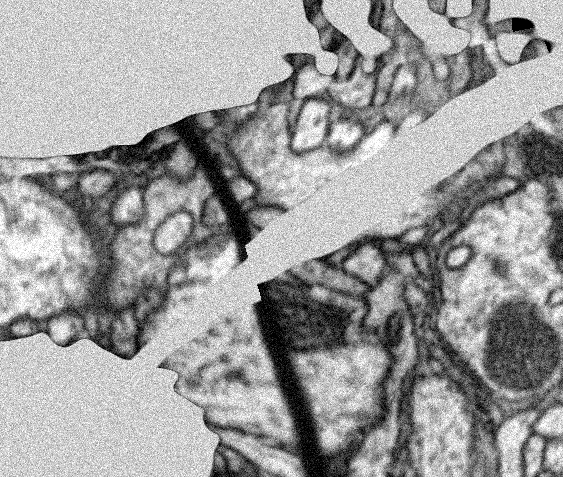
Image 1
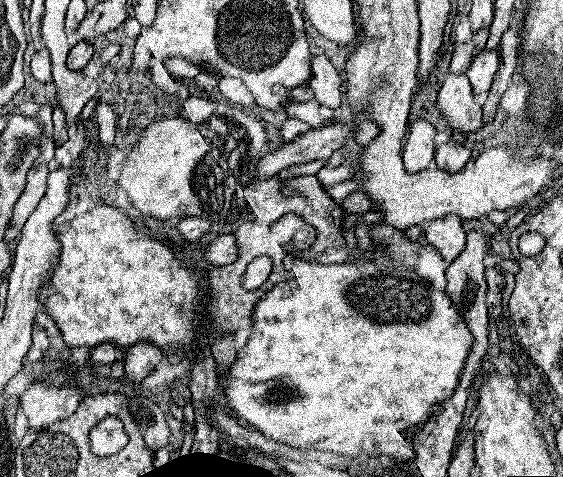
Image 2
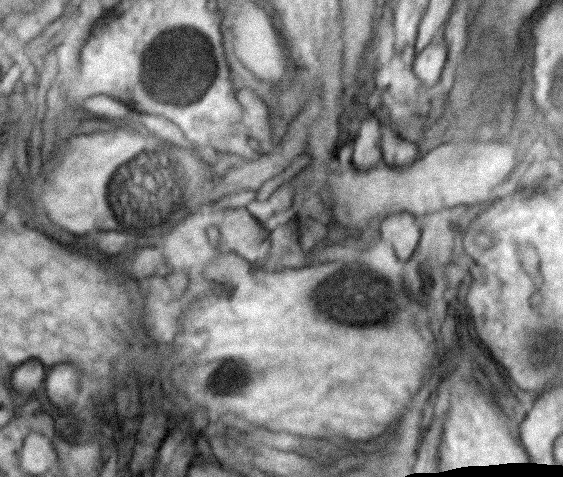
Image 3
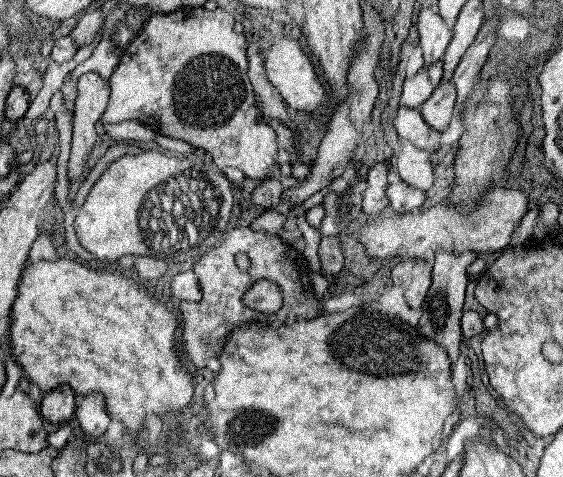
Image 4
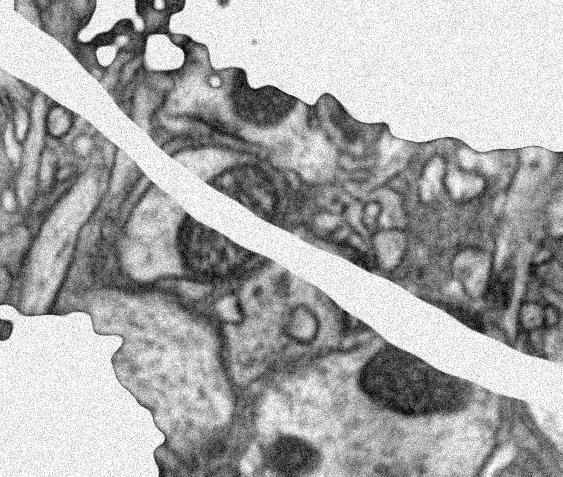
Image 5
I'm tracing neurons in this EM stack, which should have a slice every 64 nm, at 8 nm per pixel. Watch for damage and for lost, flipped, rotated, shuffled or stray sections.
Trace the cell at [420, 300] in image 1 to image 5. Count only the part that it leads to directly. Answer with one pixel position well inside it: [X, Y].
[534, 315]

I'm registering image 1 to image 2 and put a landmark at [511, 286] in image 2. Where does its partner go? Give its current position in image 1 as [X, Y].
[440, 300]

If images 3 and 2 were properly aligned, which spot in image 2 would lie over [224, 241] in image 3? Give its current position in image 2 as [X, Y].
[292, 207]

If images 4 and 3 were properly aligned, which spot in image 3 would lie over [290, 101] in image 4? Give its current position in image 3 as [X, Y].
[263, 77]

